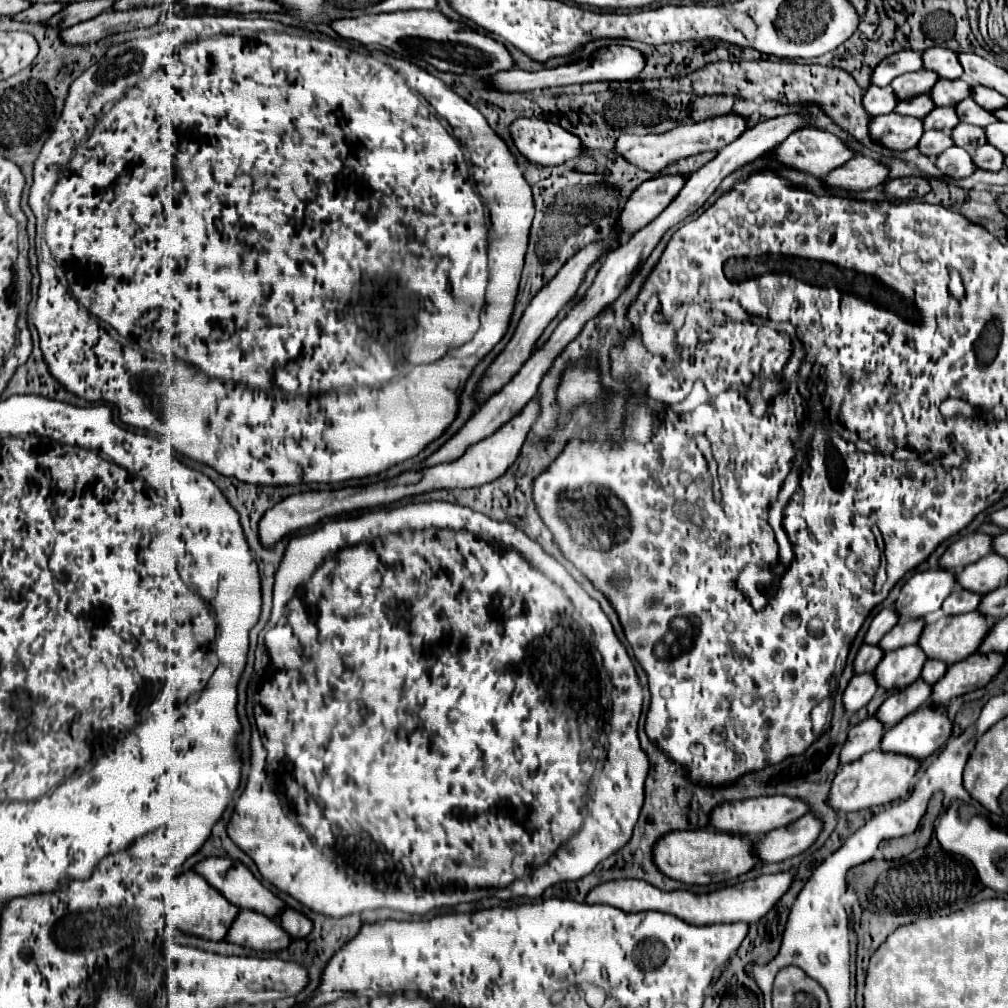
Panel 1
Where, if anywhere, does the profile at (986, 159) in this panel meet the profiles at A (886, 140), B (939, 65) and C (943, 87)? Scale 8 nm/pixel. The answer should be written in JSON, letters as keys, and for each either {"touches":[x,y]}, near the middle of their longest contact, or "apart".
{"A":"apart","B":"apart","C":"apart"}

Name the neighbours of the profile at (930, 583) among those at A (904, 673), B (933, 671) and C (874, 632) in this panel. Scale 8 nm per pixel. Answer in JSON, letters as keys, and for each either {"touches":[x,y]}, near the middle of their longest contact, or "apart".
{"A":"apart","B":"apart","C":{"touches":[895,612]}}

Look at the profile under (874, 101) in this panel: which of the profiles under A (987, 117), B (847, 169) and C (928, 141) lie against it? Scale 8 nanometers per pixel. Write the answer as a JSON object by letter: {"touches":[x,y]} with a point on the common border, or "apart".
{"A":"apart","B":"apart","C":"apart"}

